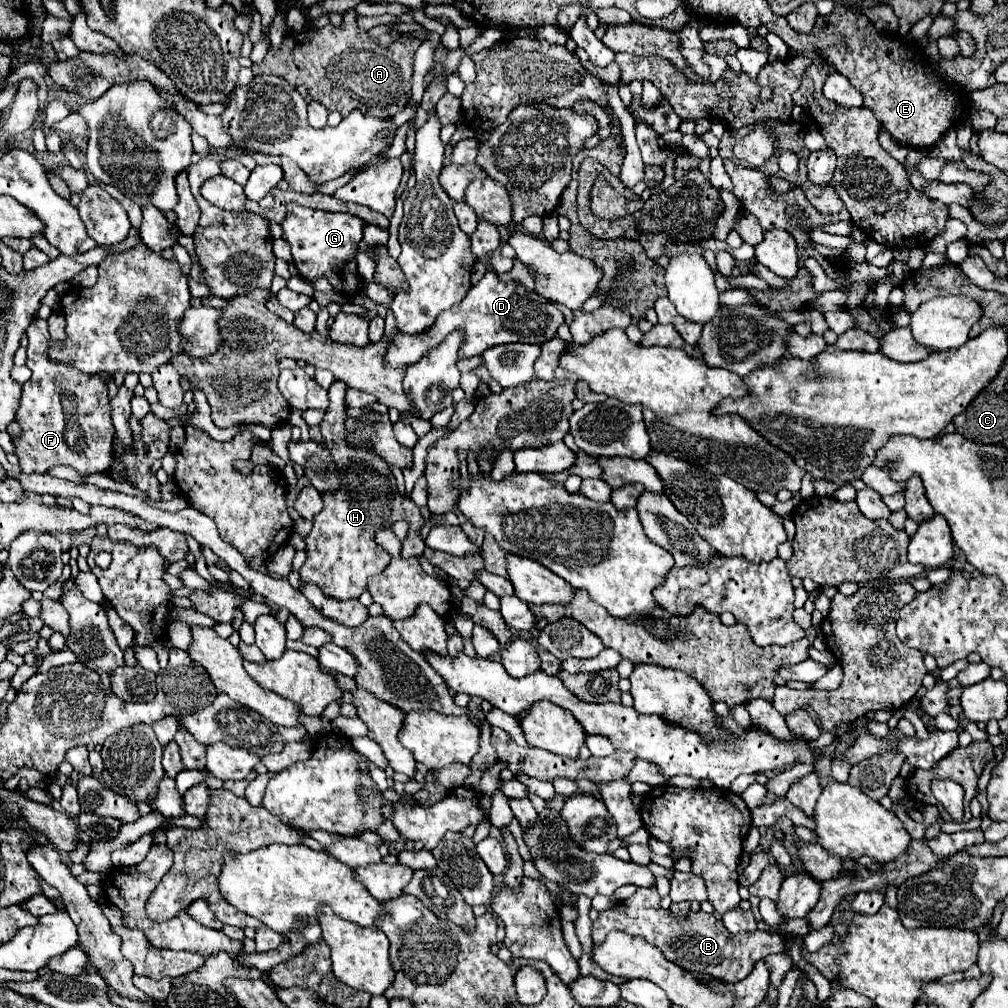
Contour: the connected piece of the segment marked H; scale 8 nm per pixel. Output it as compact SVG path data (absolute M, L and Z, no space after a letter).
M342 381L332 383L332 387L328 389L330 405L320 425L324 445L332 453L334 465L342 469L342 493L334 493L334 497L322 497L324 509L318 517L312 519L312 531L304 539L306 561L300 567L302 581L318 585L326 597L338 601L358 599L366 591L368 579L388 567L390 555L374 543L374 533L378 527L388 527L396 521L408 523L408 535L401 550L402 558L418 556L426 547L425 542L420 539L420 529L424 525L420 509L412 499L398 493L396 479L390 473L390 465L386 465L382 457L374 457L374 453L368 451L352 449L346 445L346 441L342 441L342 437L346 437L344 393L346 385Z

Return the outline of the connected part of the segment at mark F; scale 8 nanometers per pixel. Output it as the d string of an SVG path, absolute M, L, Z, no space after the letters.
M36 317L26 335L30 339L28 367L32 369L32 377L24 383L16 409L16 421L22 431L20 437L12 439L22 473L46 473L54 465L70 465L80 475L108 471L114 437L108 385L102 383L100 375L84 375L78 369L70 369L70 365L50 363L46 357L50 333L44 319Z

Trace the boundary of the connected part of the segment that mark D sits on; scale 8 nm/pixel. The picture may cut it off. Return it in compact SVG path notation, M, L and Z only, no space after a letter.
M488 269L480 285L474 285L470 293L464 297L464 301L454 305L454 309L440 313L438 321L430 329L416 335L398 331L392 337L382 361L384 361L384 367L388 369L410 367L418 363L430 349L440 345L452 331L458 331L458 329L464 331L464 341L460 345L458 359L466 359L466 357L480 355L490 345L504 345L504 343L514 343L514 341L522 341L522 343L548 341L550 337L556 337L558 325L562 323L564 323L564 315L556 309L556 303L540 297L538 293L528 293L524 285L514 287L514 281L502 283L498 275L492 269Z

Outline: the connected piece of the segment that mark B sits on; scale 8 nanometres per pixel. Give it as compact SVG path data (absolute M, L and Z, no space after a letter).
M638 887L630 899L616 903L608 911L602 911L592 927L592 941L602 941L612 929L630 933L632 937L644 937L646 941L656 945L666 955L666 959L674 961L686 971L706 973L730 983L746 979L754 965L764 957L784 951L784 939L778 933L754 931L732 935L726 931L722 921L704 911L690 913L686 921L674 921L674 917L670 917L670 911L660 907L660 895L656 887Z

